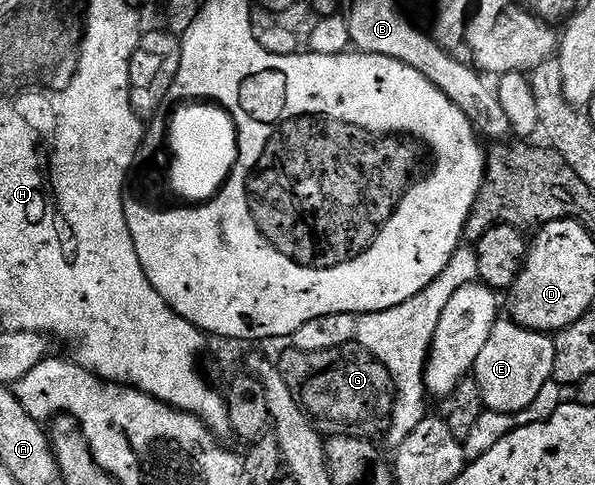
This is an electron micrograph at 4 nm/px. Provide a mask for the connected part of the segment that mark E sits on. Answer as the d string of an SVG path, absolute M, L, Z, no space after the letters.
M499 320L492 328L492 336L488 336L488 344L484 344L480 356L476 356L472 371L476 384L480 384L483 407L509 414L528 408L528 404L540 396L540 388L553 379L555 360L554 338L549 333L529 330L513 320Z

